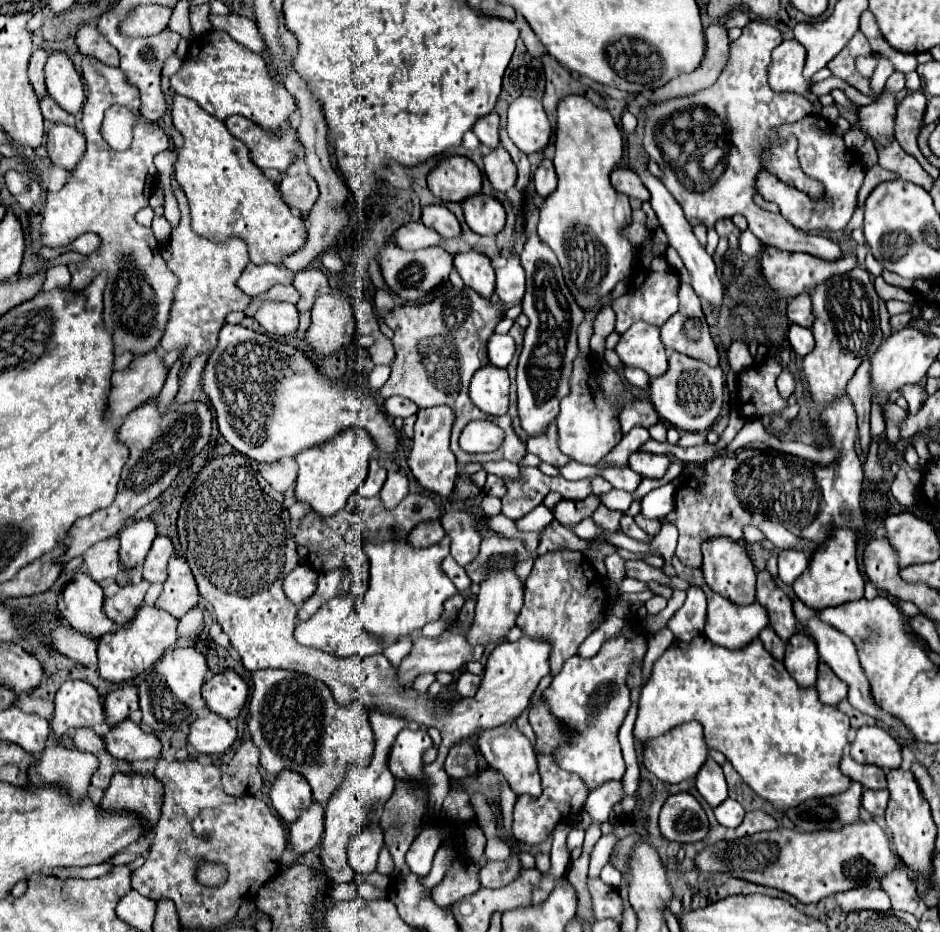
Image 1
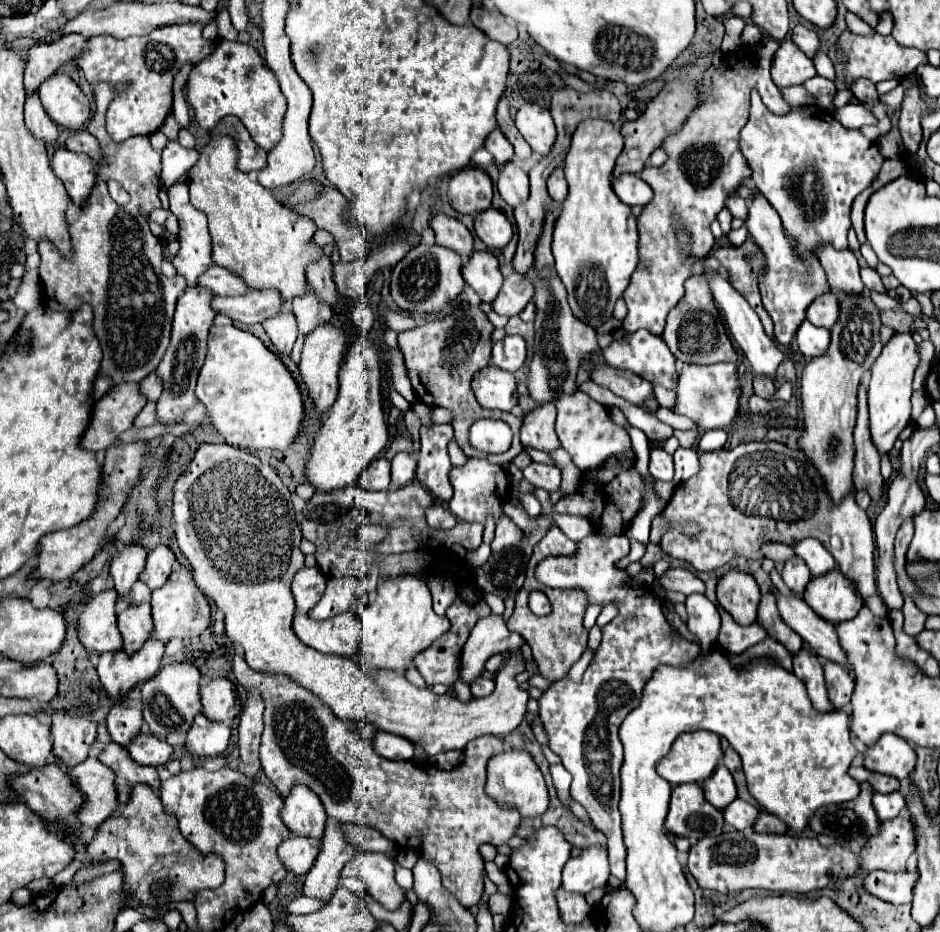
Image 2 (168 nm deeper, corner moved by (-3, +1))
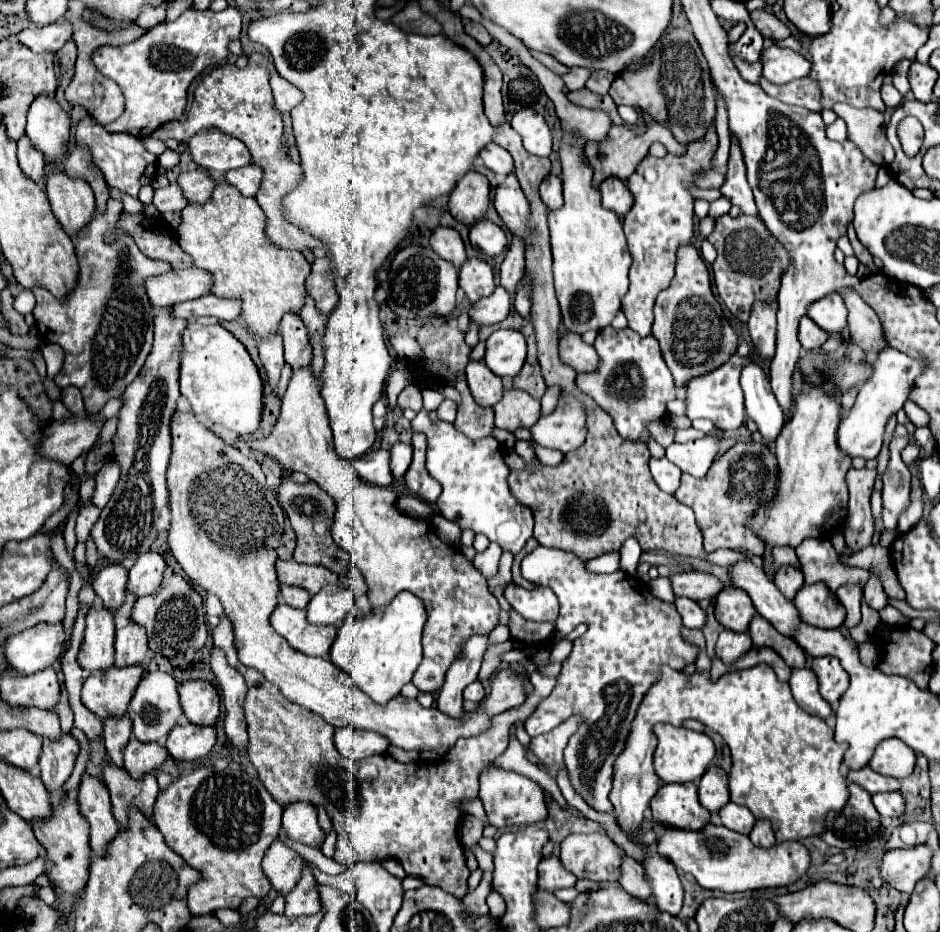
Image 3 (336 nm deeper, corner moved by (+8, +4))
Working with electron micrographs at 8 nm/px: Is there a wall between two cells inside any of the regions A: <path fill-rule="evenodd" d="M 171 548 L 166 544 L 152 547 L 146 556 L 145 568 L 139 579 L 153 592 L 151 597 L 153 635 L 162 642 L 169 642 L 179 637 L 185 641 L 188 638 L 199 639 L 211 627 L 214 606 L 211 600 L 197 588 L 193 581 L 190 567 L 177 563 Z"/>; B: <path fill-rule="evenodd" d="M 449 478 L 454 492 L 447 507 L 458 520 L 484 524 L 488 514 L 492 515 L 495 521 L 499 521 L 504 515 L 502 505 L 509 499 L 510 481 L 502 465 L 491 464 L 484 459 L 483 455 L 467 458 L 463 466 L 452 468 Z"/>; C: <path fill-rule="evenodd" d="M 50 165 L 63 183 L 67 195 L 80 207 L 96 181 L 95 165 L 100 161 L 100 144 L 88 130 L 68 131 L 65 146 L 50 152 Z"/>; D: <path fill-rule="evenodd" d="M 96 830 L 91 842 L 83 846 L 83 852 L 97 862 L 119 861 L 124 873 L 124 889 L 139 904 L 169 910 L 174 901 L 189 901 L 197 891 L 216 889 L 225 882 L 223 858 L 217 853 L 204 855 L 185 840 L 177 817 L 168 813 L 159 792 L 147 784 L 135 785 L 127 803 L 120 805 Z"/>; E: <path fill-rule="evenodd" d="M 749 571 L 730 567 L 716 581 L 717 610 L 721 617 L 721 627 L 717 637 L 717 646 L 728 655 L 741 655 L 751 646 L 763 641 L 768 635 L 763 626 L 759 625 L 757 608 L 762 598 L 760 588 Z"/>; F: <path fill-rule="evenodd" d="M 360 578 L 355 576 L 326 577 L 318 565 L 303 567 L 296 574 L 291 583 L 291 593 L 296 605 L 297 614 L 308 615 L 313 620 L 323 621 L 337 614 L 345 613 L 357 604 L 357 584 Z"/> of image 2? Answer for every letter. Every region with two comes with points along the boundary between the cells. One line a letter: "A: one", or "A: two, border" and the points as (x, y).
A: two, border (176, 562), (167, 579), (152, 591)
B: one
C: two, border (65, 146), (76, 152), (86, 153), (96, 162)
D: one
E: two, border (717, 603), (738, 623), (746, 625), (753, 621), (755, 622)
F: two, border (328, 577), (325, 580), (325, 587), (320, 597), (308, 614)

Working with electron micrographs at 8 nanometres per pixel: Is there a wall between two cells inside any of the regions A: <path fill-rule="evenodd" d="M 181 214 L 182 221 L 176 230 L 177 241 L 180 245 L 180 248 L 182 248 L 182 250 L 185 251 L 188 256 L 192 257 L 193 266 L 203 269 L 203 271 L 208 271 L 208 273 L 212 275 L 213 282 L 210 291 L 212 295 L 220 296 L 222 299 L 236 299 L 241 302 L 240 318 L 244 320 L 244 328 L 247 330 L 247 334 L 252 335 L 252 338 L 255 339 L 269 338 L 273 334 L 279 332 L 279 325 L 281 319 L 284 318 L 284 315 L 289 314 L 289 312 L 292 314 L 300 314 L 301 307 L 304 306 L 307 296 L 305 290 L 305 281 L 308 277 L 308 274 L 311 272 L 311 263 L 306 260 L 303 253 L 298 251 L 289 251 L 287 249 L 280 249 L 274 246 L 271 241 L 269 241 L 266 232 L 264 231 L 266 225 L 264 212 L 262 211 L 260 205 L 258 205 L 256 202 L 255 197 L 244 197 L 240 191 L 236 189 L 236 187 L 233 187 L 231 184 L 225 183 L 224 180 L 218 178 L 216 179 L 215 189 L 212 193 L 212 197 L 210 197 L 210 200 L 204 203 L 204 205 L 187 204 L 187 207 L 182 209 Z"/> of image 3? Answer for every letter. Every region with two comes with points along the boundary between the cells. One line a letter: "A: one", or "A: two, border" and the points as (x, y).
A: one

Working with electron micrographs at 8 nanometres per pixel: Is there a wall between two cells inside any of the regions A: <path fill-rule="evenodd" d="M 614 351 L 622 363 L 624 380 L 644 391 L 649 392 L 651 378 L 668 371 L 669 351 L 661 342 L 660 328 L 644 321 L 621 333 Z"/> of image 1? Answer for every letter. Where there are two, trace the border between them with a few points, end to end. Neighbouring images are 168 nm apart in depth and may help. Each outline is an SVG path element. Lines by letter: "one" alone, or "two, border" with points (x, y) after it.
A: two, border (623, 368), (639, 367), (651, 377)

